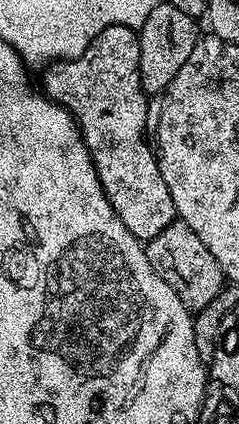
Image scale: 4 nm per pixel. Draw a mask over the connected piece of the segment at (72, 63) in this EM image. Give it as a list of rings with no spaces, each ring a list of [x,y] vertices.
[[[128,26],[106,28],[86,48],[81,58],[57,60],[47,67],[44,74],[43,93],[59,106],[65,106],[80,127],[80,135],[92,154],[92,163],[118,220],[130,228],[139,242],[147,244],[170,223],[177,221],[170,188],[162,180],[160,166],[156,163],[153,143],[148,128],[149,95],[145,94],[140,79],[140,35]]]

